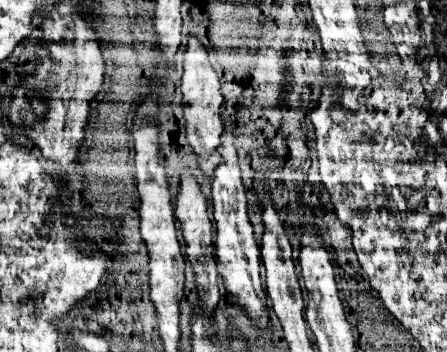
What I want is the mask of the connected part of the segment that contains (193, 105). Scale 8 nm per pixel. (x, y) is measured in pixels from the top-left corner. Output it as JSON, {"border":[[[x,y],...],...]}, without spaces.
{"border":[[[189,37],[189,45],[185,51],[183,63],[183,113],[185,113],[185,129],[187,129],[187,145],[199,157],[199,169],[205,179],[215,177],[215,165],[219,165],[219,137],[223,135],[223,119],[219,117],[219,109],[223,105],[223,95],[219,91],[221,83],[215,69],[209,63],[209,53],[199,45],[197,37]]]}

